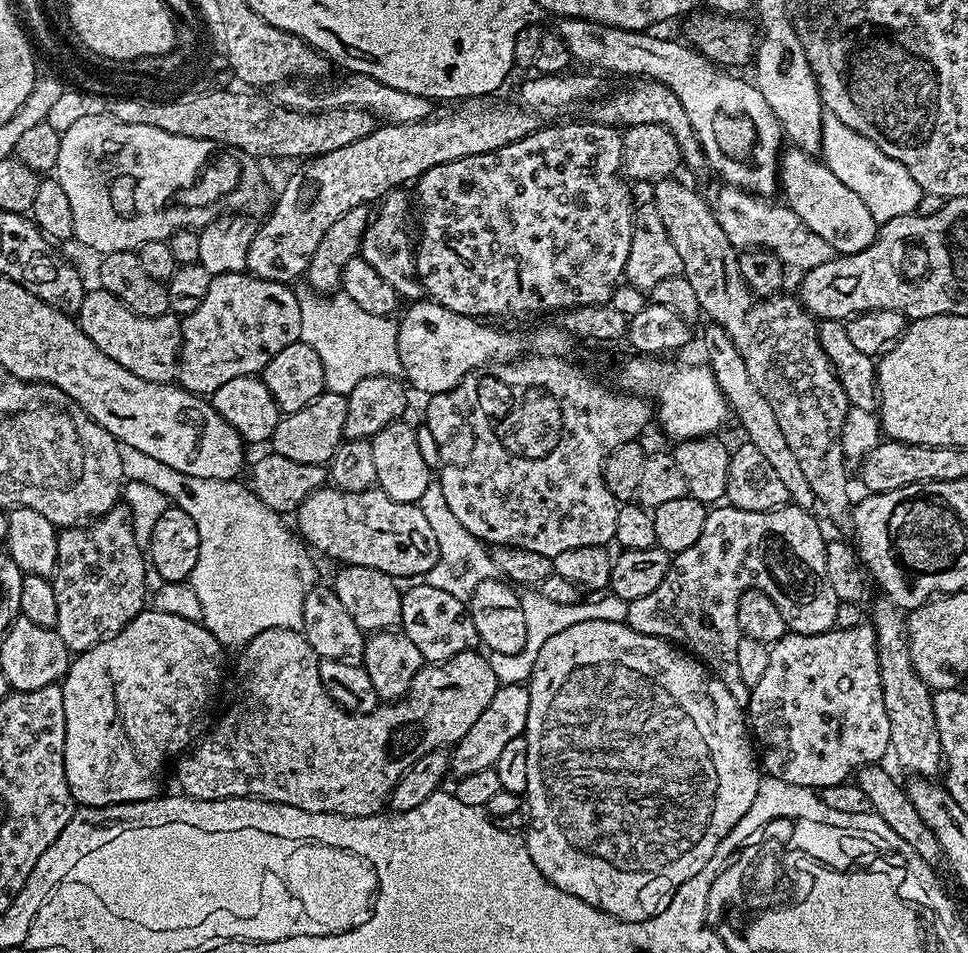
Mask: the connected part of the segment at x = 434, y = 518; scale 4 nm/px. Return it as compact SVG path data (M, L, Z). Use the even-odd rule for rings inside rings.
M429 481L418 506L422 514L426 516L426 522L429 523L431 530L434 531L439 550L438 560L434 566L430 566L426 582L436 587L437 590L446 590L446 594L454 594L454 598L467 601L468 597L474 594L478 582L492 580L499 575L491 551L483 541L479 541L476 536L470 534L458 518L451 513L439 481Z

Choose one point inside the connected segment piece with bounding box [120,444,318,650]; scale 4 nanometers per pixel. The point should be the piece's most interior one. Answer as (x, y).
(252, 575)

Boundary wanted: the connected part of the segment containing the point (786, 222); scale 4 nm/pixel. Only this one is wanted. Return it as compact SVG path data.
M727 182L721 183L721 185L721 188L710 196L710 207L718 226L722 226L726 238L730 238L730 242L737 250L767 248L789 269L800 268L801 273L809 272L814 266L822 266L822 262L832 260L834 253L830 242L826 242L820 235L814 234L814 230L810 230L810 226L806 226L806 222L802 222L802 218L798 218L798 214L794 214L794 210L788 207L787 203L775 204L777 202L775 199L755 196L752 192L745 192L743 188L735 188Z

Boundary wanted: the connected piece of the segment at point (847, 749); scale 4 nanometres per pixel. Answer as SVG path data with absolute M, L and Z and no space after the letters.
M861 622L849 629L832 628L822 634L798 634L789 631L777 644L768 650L766 670L761 680L747 693L746 723L754 737L755 747L758 749L758 760L767 775L778 778L794 786L806 786L817 790L826 786L838 786L845 783L853 774L865 768L868 764L883 761L890 752L892 739L890 738L890 718L886 718L886 702L882 702L882 682L880 681L880 667L878 666L878 646L876 645L876 629L871 623Z

